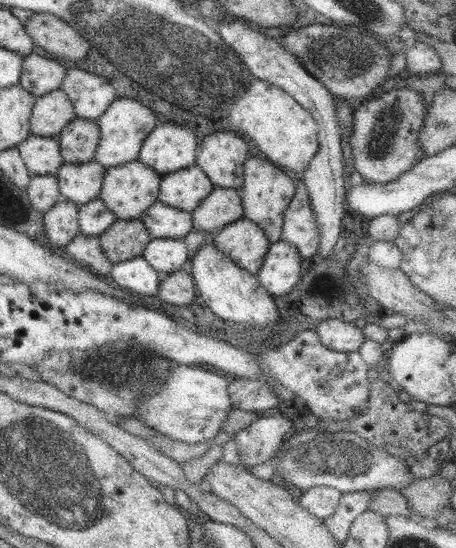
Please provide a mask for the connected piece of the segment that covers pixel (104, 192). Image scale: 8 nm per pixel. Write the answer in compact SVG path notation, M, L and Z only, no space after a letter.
M139 159L126 162L125 164L109 167L105 177L103 177L102 189L99 198L103 200L105 206L118 219L131 220L140 216L155 202L158 201L160 182L162 175L151 166L143 164Z

